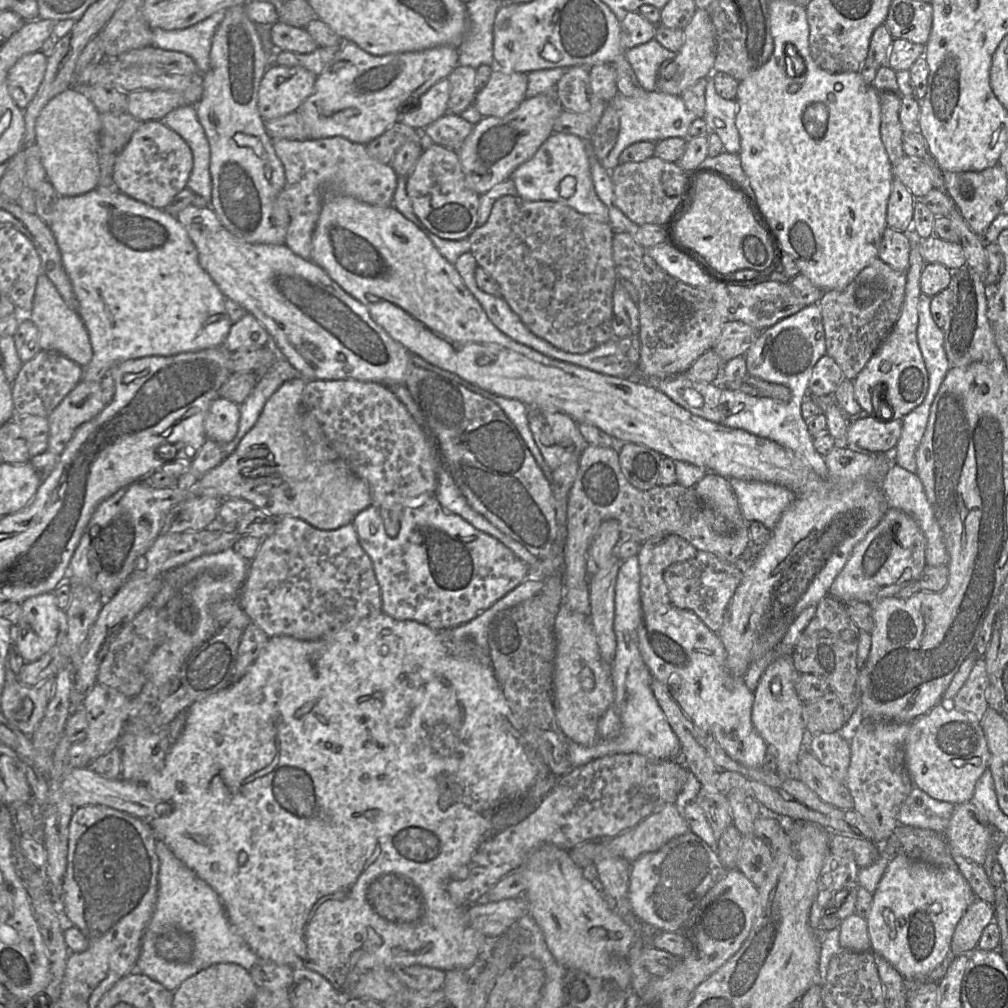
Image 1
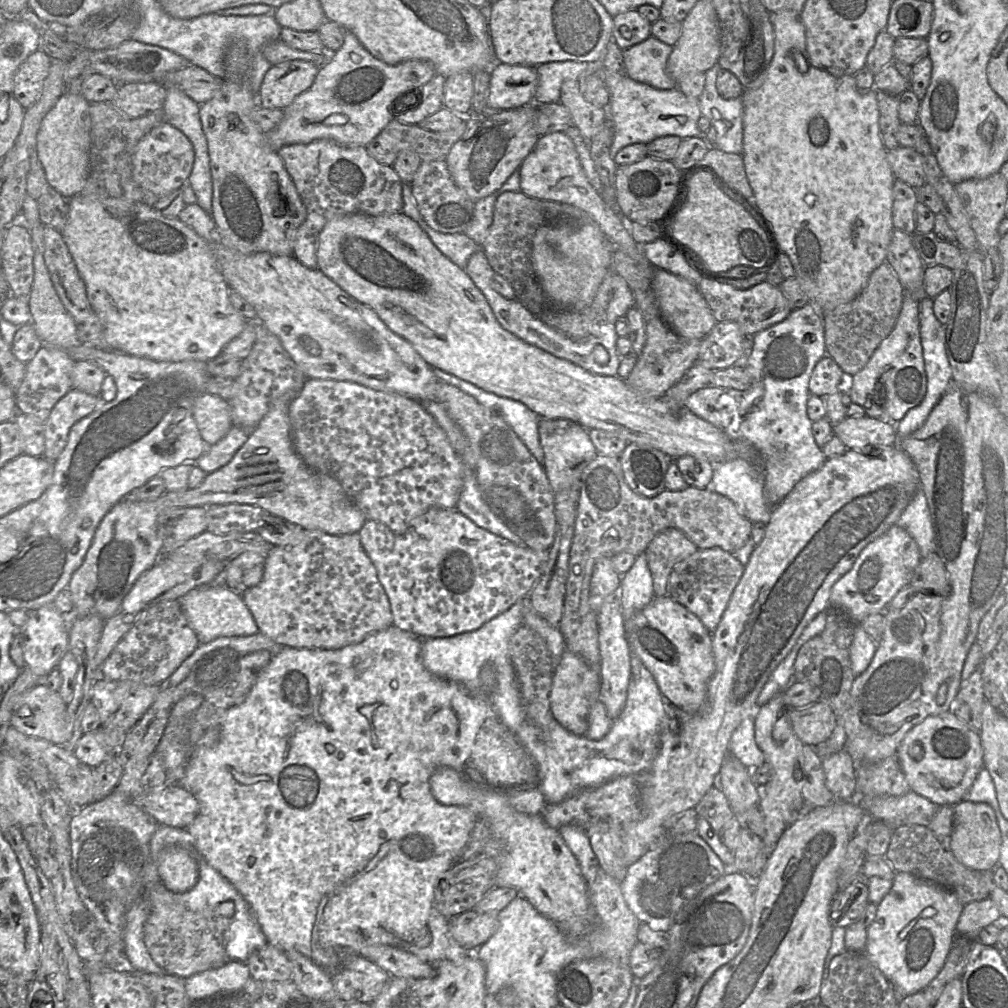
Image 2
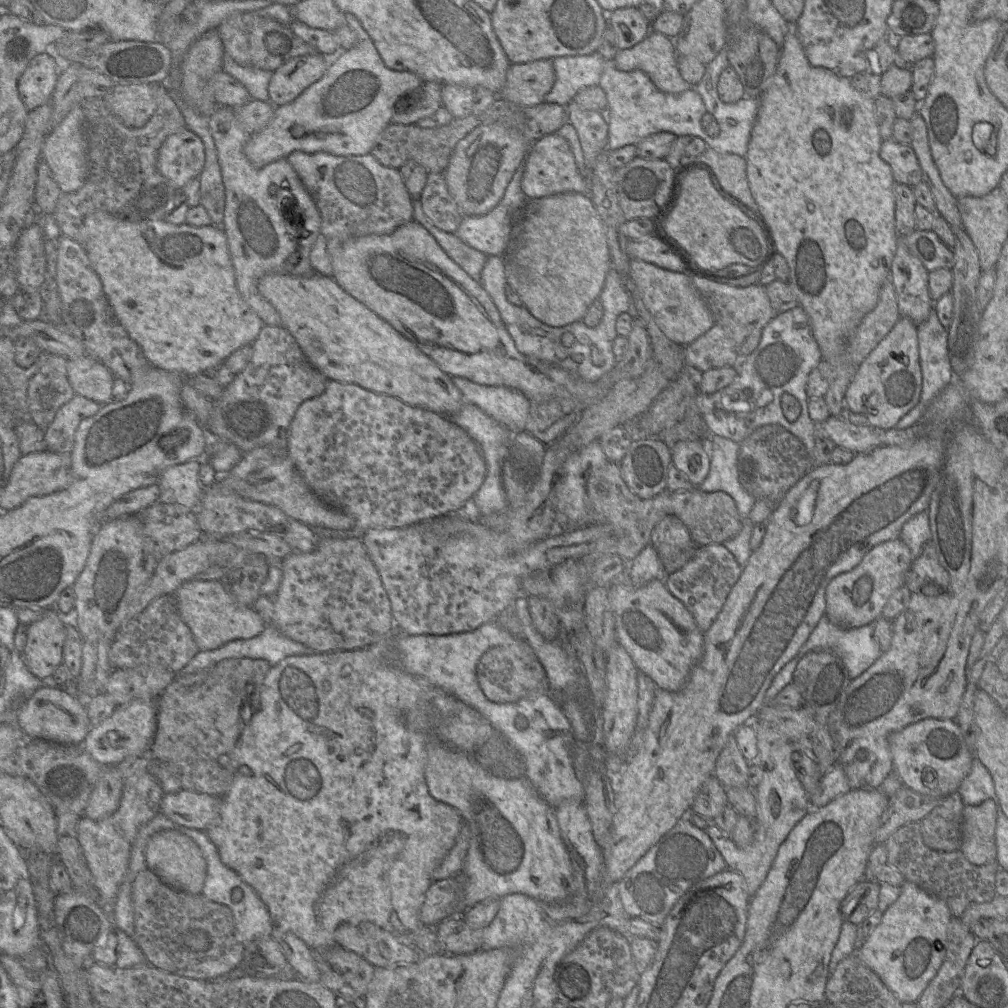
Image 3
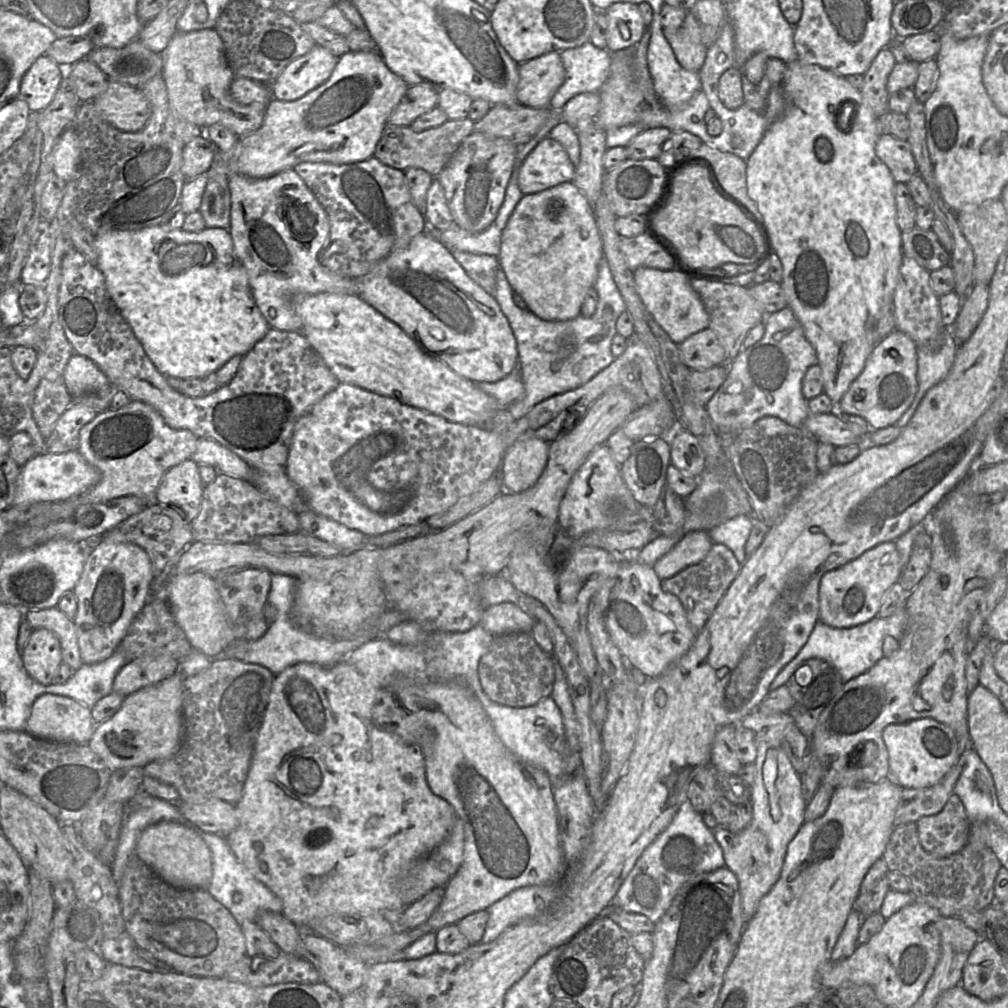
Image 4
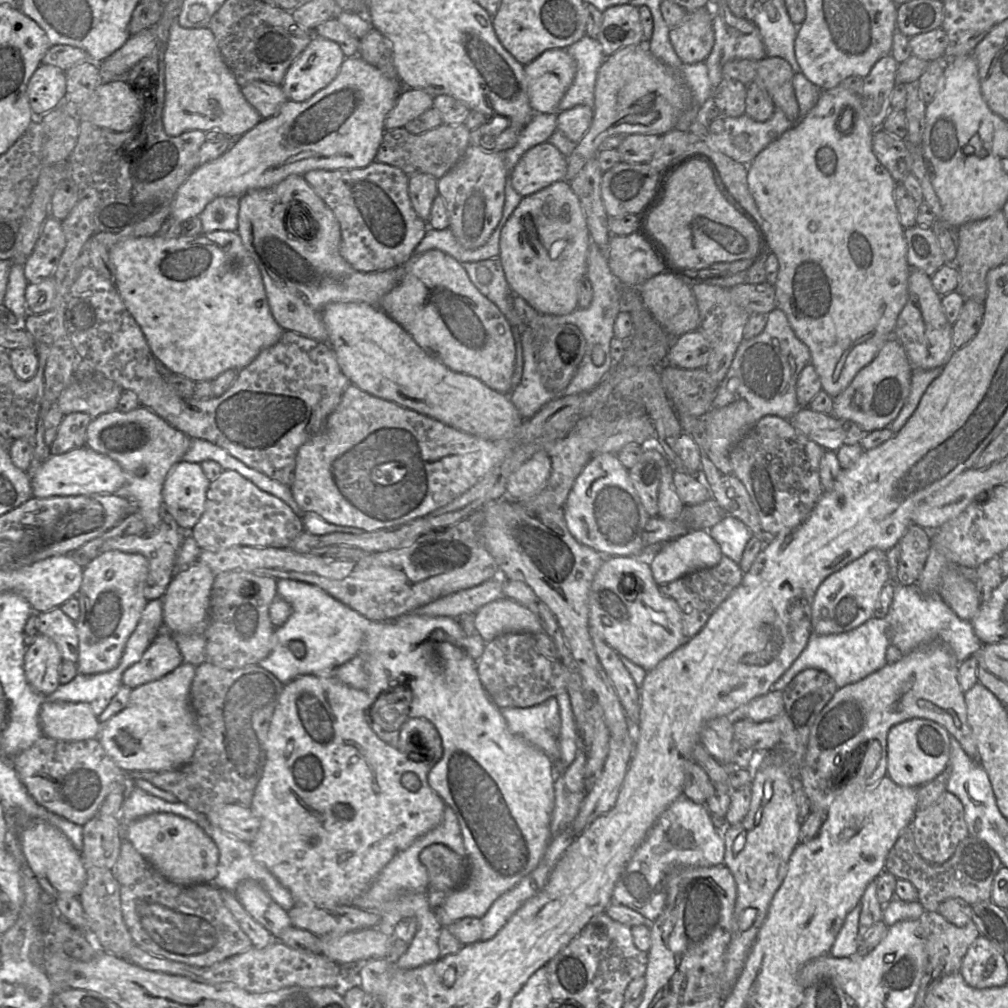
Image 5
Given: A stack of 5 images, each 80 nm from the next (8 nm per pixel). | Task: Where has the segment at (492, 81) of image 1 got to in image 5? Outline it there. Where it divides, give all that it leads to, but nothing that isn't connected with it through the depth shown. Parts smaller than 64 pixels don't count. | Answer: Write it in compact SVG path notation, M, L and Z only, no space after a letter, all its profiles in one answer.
M549 49L524 66L527 94L535 113L557 113L558 104L573 82L575 62L566 49Z

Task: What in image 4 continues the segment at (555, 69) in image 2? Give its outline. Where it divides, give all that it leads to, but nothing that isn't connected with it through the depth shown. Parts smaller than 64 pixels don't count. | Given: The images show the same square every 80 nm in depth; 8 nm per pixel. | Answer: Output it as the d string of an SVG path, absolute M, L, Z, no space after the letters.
M591 41L559 54L565 69L565 80L550 101L550 109L555 111L561 111L577 94L599 92L611 66L610 52L595 47Z

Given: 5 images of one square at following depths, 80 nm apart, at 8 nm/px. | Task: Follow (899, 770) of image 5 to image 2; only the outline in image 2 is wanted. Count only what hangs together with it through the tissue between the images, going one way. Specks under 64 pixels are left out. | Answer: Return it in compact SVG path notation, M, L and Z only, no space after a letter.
M949 710L926 717L912 727L897 747L901 769L909 789L938 806L963 801L984 767L979 733L970 729Z

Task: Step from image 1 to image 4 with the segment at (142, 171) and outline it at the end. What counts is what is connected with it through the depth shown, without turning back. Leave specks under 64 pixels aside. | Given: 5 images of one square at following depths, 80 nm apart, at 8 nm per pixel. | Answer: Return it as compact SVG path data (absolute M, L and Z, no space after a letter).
M205 135L197 136L183 149L181 171L186 179L192 179L211 167L218 148Z

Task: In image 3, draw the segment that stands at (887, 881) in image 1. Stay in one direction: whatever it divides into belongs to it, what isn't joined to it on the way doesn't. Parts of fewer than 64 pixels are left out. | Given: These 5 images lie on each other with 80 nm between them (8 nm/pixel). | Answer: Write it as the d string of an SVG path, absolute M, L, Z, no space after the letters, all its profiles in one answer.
M905 880L900 894L856 950L901 1003L916 1002L938 972L946 952L947 929L952 914L946 902Z

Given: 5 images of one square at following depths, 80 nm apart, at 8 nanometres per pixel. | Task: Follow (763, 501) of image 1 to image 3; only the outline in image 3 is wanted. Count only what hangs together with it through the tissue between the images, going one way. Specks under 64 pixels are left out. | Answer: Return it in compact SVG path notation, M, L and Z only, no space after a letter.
M710 435L703 446L709 456L710 469L698 489L727 493L734 500L739 515L743 519L749 518L756 499L742 486L739 479L739 444L718 435Z

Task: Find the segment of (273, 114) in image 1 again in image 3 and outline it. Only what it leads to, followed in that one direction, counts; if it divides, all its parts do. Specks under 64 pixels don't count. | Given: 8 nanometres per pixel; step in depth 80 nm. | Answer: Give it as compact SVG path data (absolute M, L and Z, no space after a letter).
M316 51L289 60L272 72L268 85L269 102L275 107L293 102L324 75L328 67L324 55Z

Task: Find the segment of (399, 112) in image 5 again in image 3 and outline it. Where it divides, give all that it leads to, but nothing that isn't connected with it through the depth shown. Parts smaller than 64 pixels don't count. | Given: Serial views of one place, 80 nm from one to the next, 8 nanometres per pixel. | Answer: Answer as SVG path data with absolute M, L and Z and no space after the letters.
M424 82L422 87L416 92L415 102L411 106L404 108L410 97L404 97L398 101L392 123L410 125L416 124L420 119L431 116L442 106L441 96L442 85L437 82Z

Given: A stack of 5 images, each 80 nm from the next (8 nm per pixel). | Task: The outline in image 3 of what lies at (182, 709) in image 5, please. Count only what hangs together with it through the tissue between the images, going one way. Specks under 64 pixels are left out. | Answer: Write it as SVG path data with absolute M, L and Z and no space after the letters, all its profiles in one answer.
M137 699L119 706L103 723L91 727L82 748L103 766L116 766L129 756L148 753L155 736L156 715L156 704L152 700Z

